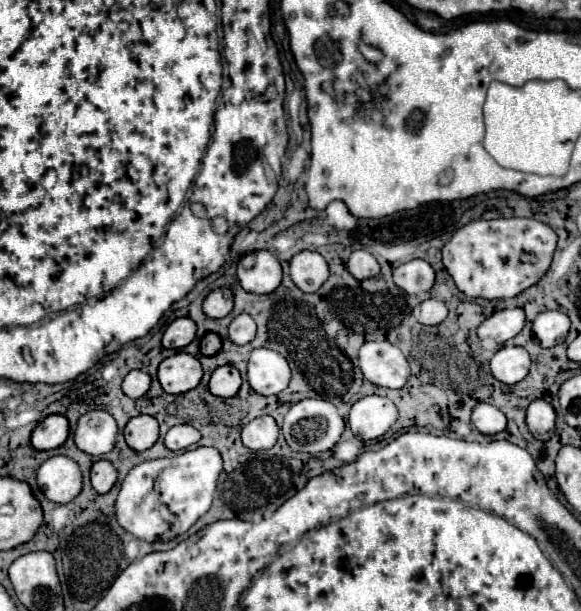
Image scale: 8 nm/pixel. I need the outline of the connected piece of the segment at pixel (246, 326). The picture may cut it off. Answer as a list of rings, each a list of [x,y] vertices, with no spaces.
[[[239,314],[229,324],[229,340],[235,344],[247,344],[255,338],[255,320],[249,314]]]

